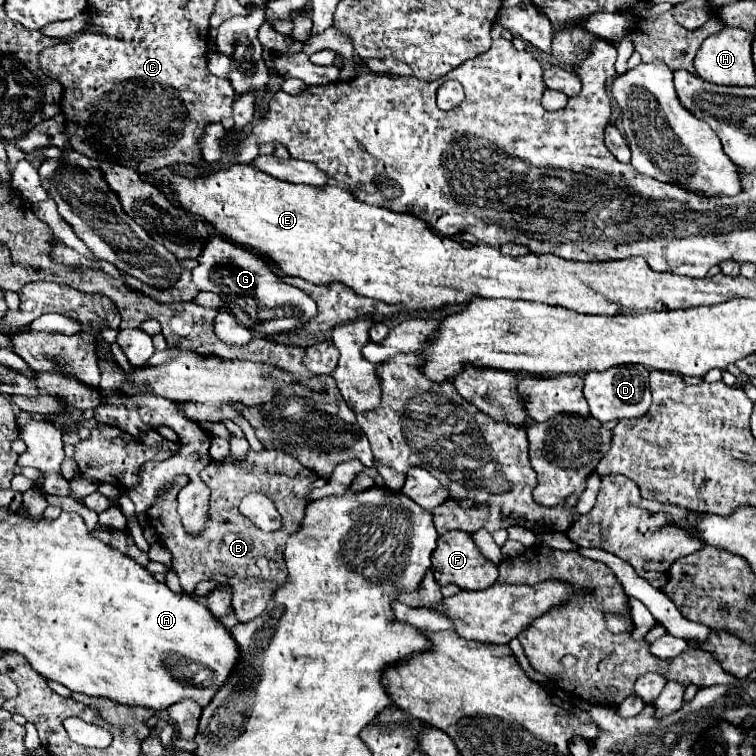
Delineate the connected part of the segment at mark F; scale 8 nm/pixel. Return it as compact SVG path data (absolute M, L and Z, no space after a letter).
M447 531L445 535L441 535L437 539L437 549L433 553L433 575L435 575L435 581L439 585L449 585L449 583L455 583L459 585L461 589L467 589L467 591L477 591L477 589L487 589L491 587L497 577L499 577L499 571L497 571L497 565L489 559L485 559L475 541L471 539L469 533L465 531Z

